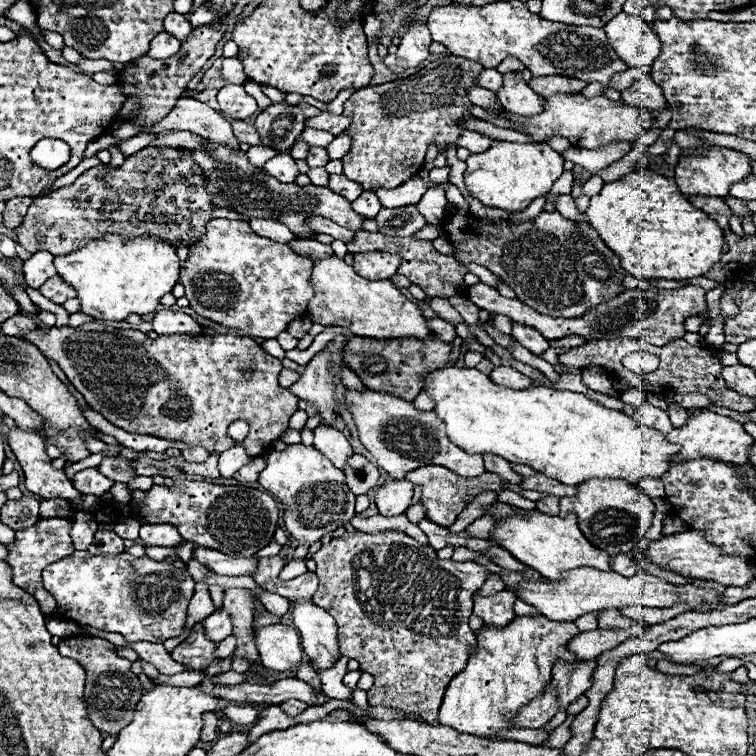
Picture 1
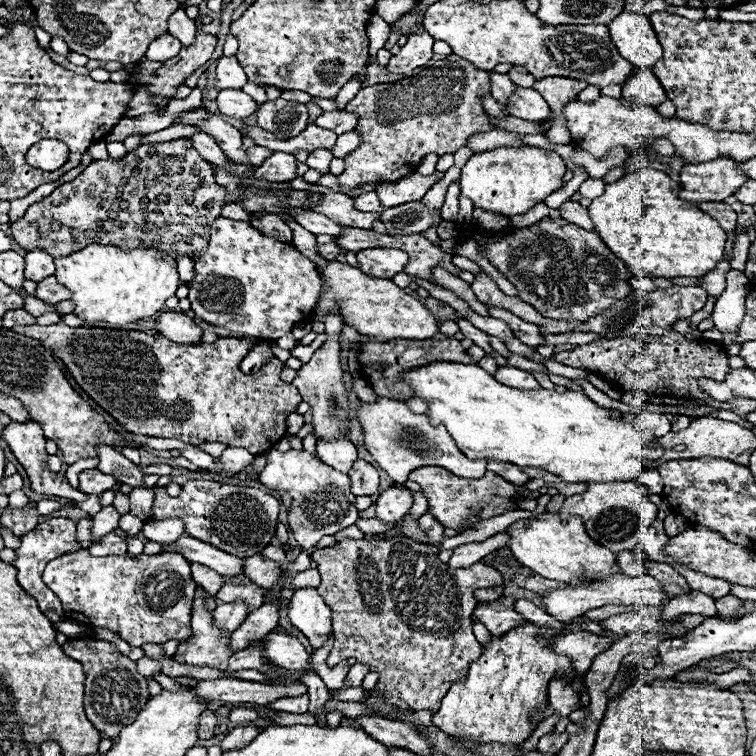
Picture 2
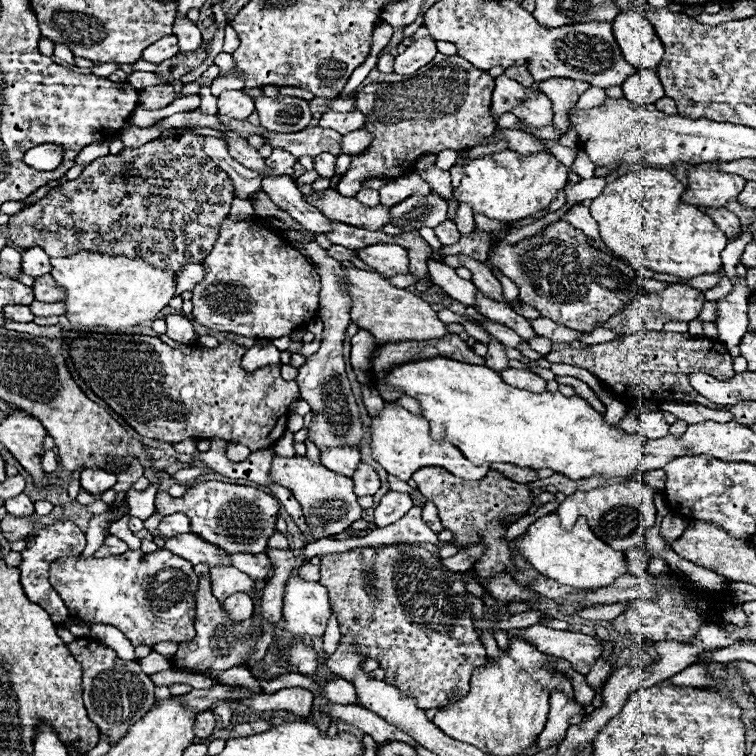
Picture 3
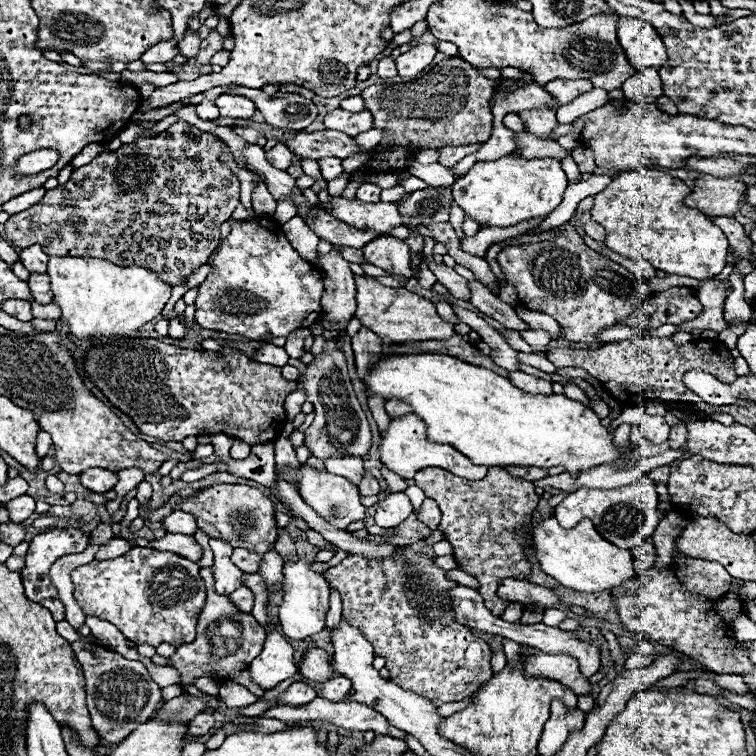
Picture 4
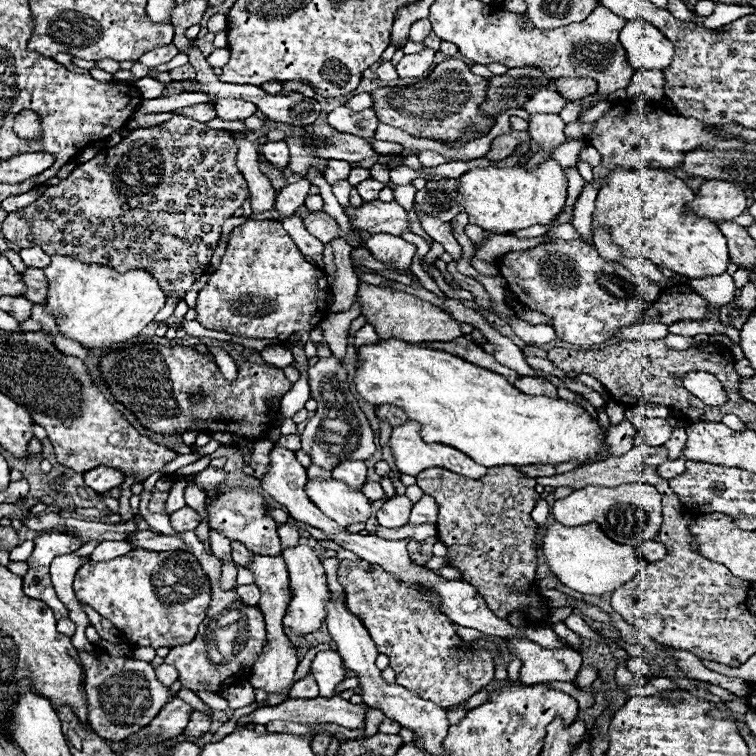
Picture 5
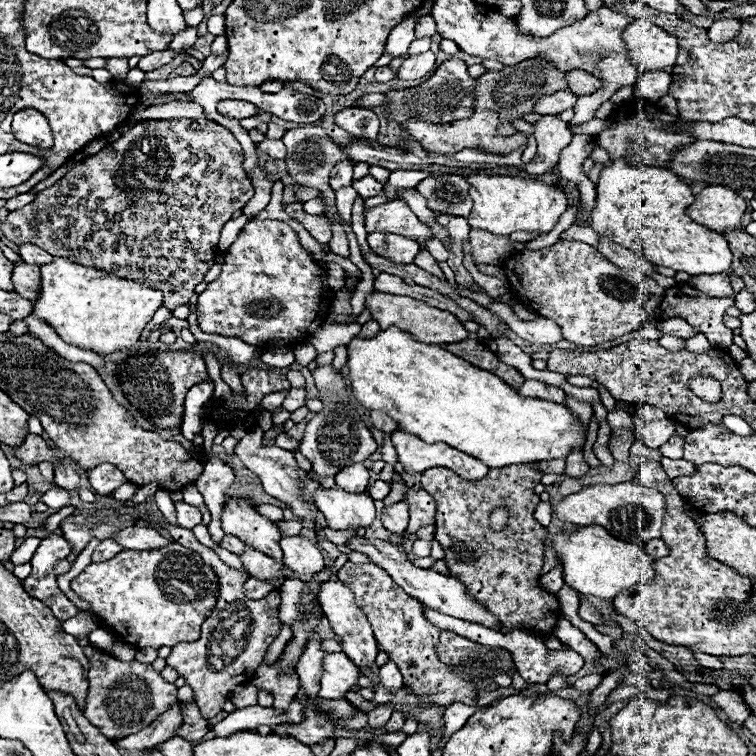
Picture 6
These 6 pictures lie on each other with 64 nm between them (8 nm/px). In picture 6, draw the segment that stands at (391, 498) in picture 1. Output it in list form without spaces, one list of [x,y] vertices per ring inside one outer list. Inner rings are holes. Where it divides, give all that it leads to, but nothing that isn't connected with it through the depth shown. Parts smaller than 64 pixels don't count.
[[[402,500],[402,502],[386,506],[382,510],[380,520],[386,530],[390,530],[394,534],[402,534],[408,528],[408,502]]]

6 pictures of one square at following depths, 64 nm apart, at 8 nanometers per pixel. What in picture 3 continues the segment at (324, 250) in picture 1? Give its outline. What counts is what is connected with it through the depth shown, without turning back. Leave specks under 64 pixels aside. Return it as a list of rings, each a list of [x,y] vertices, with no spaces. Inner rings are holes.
[[[332,244],[326,252],[328,252],[328,256],[332,256],[336,260],[350,260],[350,258],[356,256],[356,252],[352,252],[348,248],[342,248],[342,246],[336,246],[336,244]]]

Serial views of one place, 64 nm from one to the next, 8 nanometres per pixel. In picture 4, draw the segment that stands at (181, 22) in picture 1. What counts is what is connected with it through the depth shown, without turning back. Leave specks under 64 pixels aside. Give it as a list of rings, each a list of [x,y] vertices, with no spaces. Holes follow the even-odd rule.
[[[190,28],[184,32],[184,38],[178,42],[178,50],[180,50],[180,54],[184,54],[186,58],[196,58],[196,54],[198,54],[198,46],[200,46],[200,38],[198,38],[198,34],[196,32],[192,32]]]

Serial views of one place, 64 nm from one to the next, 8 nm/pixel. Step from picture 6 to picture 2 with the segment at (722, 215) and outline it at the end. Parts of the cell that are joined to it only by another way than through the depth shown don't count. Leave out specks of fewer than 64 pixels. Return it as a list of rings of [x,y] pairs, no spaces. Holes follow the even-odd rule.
[[[720,156],[708,162],[688,162],[680,170],[680,198],[688,202],[722,202],[732,196],[738,186],[742,186],[748,176],[740,170],[742,162],[732,160],[730,156]]]

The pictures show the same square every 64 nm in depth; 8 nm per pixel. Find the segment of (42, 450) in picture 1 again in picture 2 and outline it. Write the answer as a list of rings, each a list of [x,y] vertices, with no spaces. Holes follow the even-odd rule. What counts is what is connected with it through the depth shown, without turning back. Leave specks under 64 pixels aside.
[[[10,422],[6,428],[4,428],[4,434],[2,438],[8,442],[10,450],[14,452],[14,456],[18,458],[18,462],[24,466],[26,474],[28,474],[28,480],[30,480],[30,488],[38,494],[46,494],[46,496],[62,496],[62,498],[68,498],[72,502],[82,502],[86,500],[86,494],[80,492],[80,490],[74,490],[70,488],[66,476],[62,476],[60,472],[52,472],[48,468],[48,454],[44,450],[44,432],[40,428],[40,424],[36,422],[26,422],[26,424],[20,424],[20,422]]]

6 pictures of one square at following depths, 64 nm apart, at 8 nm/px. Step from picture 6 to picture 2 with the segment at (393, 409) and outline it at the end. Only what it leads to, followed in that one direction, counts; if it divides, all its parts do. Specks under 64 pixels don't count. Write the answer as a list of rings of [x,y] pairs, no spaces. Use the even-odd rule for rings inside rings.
[[[434,362],[404,374],[414,394],[428,400],[432,424],[444,424],[456,446],[468,458],[492,458],[516,466],[536,466],[546,472],[558,474],[564,482],[594,482],[594,480],[636,480],[642,472],[652,470],[652,462],[660,460],[664,448],[658,446],[658,436],[652,430],[638,430],[634,422],[610,418],[606,408],[596,406],[582,392],[556,392],[556,390],[518,390],[504,386],[492,374],[480,370],[476,364]]]

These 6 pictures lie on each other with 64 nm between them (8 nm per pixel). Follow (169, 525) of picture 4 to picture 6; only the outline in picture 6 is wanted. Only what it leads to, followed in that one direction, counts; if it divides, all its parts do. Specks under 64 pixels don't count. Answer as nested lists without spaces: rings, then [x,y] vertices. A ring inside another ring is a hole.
[[[184,502],[176,504],[176,526],[192,530],[200,522],[202,522],[202,514],[200,514],[198,508],[194,508],[190,504],[184,504]]]

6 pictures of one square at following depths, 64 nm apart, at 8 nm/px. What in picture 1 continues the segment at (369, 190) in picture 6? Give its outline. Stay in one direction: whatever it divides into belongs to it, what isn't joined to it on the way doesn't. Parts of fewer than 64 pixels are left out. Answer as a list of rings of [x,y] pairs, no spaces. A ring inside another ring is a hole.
[[[362,192],[354,202],[352,202],[352,210],[364,218],[374,218],[380,210],[380,202],[378,202],[378,196],[374,192]]]

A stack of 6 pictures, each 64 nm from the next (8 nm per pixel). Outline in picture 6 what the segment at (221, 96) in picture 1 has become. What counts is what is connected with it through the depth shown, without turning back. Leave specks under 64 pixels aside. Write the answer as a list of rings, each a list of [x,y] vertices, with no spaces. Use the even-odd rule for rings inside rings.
[[[222,100],[222,102],[218,104],[218,112],[220,112],[222,116],[242,120],[242,118],[256,116],[256,106],[252,106],[250,102],[244,102],[244,100]]]

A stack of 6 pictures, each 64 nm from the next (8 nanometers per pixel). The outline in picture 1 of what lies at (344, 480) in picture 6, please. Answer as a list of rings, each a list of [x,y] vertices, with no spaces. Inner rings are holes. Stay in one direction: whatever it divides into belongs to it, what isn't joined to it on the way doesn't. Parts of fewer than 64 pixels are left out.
[[[324,424],[314,428],[314,448],[320,450],[340,470],[348,454],[352,454],[352,446],[344,438],[344,434],[334,426],[324,426]]]

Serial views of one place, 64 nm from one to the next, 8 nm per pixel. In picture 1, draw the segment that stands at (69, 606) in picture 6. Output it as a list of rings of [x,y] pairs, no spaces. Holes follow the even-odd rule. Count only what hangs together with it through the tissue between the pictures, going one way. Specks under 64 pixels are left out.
[[[40,518],[34,526],[22,528],[22,530],[14,530],[14,542],[8,544],[8,558],[6,562],[12,566],[12,582],[20,588],[24,588],[28,594],[32,594],[38,604],[44,608],[46,616],[54,616],[56,606],[50,598],[50,594],[40,586],[40,574],[44,570],[44,566],[58,562],[60,558],[66,558],[68,554],[74,552],[72,546],[72,538],[70,538],[70,528],[72,528],[72,520],[62,520],[62,518]]]

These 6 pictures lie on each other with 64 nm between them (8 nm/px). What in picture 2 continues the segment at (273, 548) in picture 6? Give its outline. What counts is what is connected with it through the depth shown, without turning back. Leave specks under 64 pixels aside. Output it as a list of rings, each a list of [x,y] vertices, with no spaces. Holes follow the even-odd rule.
[[[188,480],[182,484],[180,496],[170,496],[164,488],[154,488],[152,520],[180,518],[188,536],[212,544],[218,550],[224,550],[238,558],[248,558],[252,554],[260,554],[260,550],[264,550],[274,538],[278,524],[278,508],[280,502],[258,488],[230,488],[230,484],[220,482]]]

